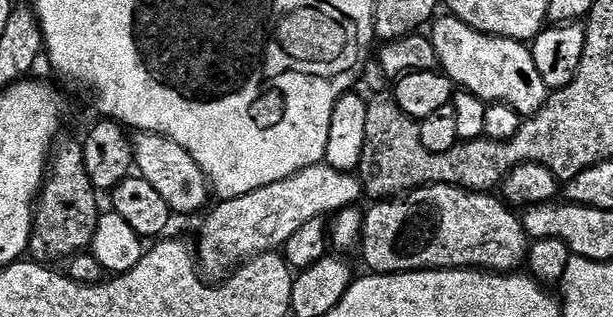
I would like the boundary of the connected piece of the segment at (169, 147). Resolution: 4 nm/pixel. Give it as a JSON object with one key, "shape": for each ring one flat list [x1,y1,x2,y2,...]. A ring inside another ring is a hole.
{"shape":[[139,133,134,136,133,150,135,153,134,170,142,179,149,181,161,197,165,197,165,205,176,216,191,215,199,211,207,203,209,196,209,184,203,170,193,161,193,157,181,145,177,145,164,135,152,135,150,133]]}

